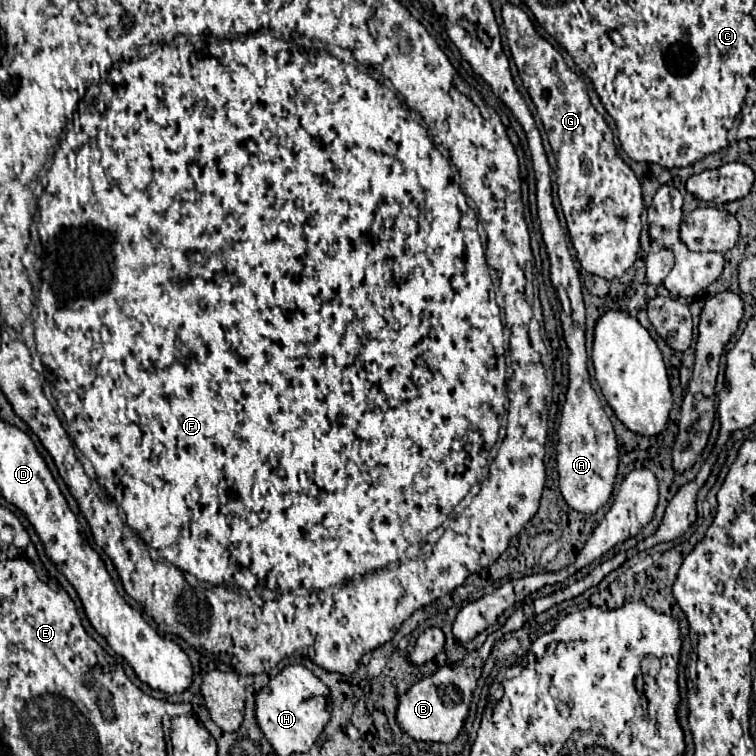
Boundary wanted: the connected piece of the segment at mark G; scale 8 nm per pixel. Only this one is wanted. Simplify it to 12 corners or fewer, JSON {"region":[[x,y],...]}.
{"region":[[517,6],[505,36],[577,260],[637,260],[643,196],[585,82]]}

